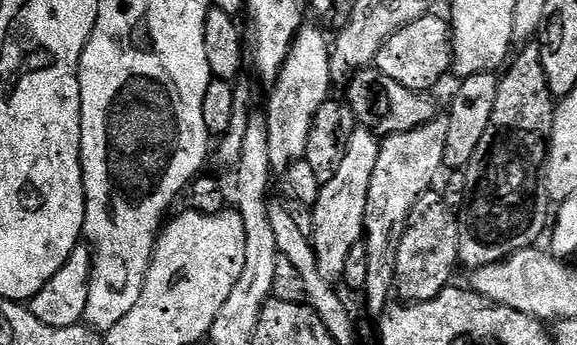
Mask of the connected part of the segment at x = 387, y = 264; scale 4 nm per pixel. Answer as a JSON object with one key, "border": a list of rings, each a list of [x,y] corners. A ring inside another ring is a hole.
{"border":[[[436,116],[432,122],[413,132],[389,134],[379,143],[377,168],[373,168],[373,180],[369,180],[369,200],[365,204],[363,225],[368,250],[368,276],[364,287],[367,306],[372,310],[372,315],[382,314],[392,301],[397,248],[401,248],[401,236],[407,231],[413,204],[417,204],[417,200],[421,200],[421,196],[436,185],[435,177],[439,170],[444,169],[445,136],[449,136],[447,119]]]}

